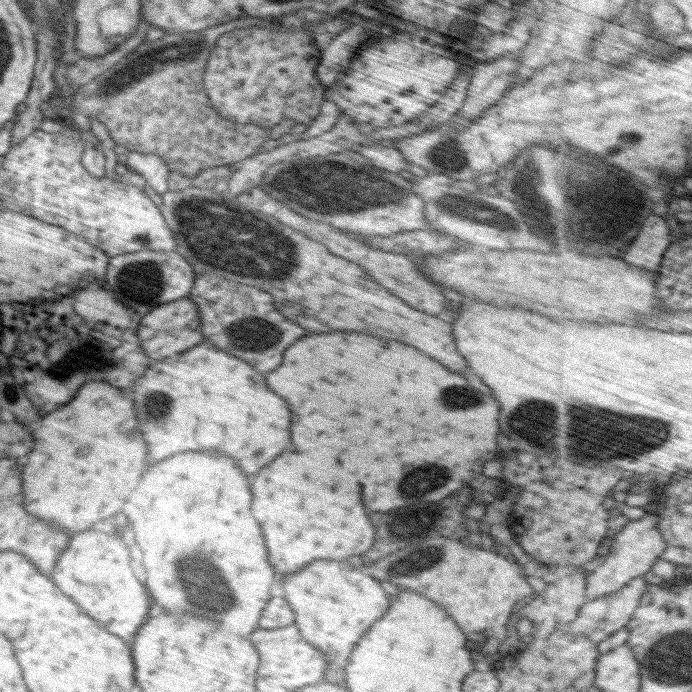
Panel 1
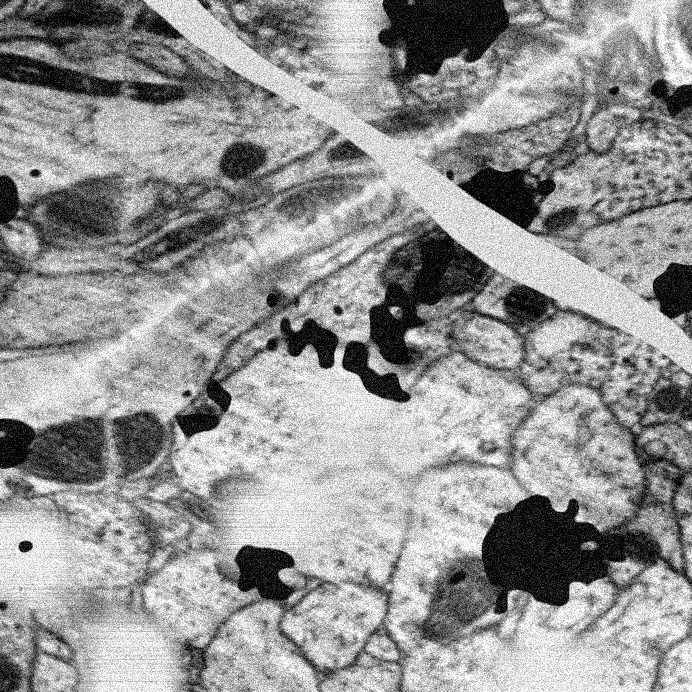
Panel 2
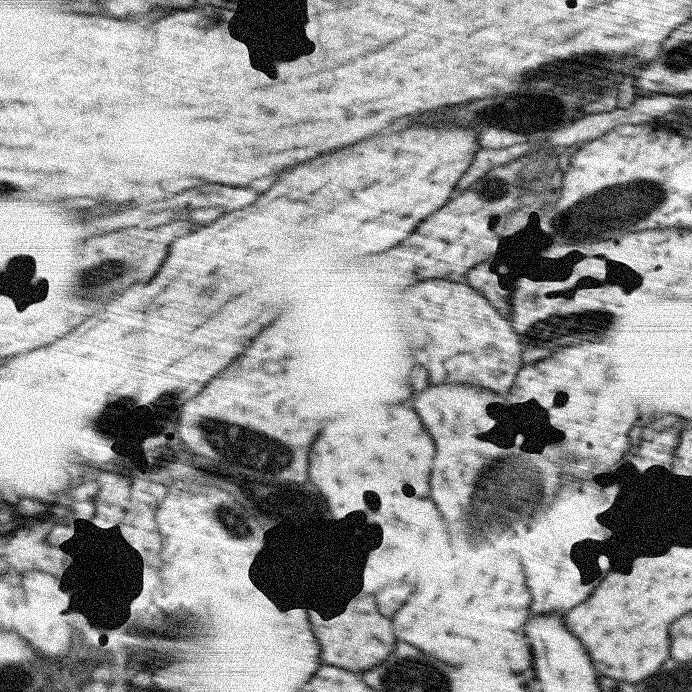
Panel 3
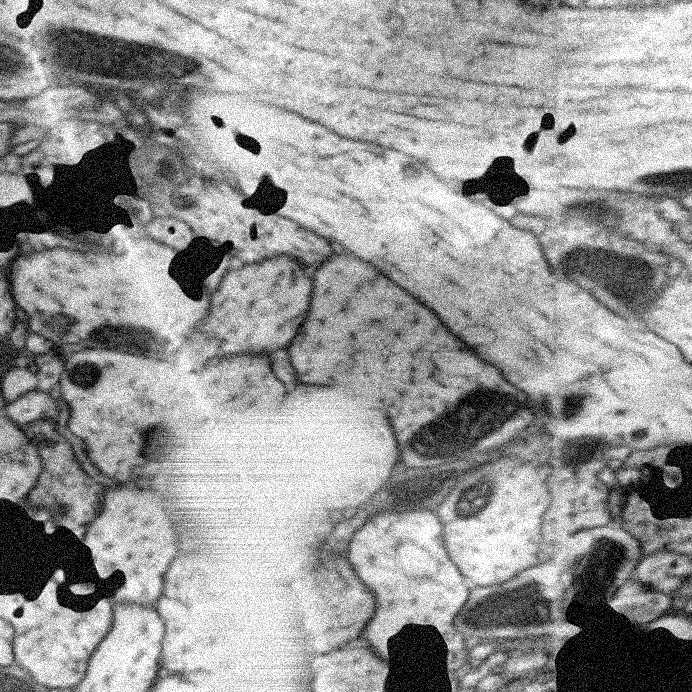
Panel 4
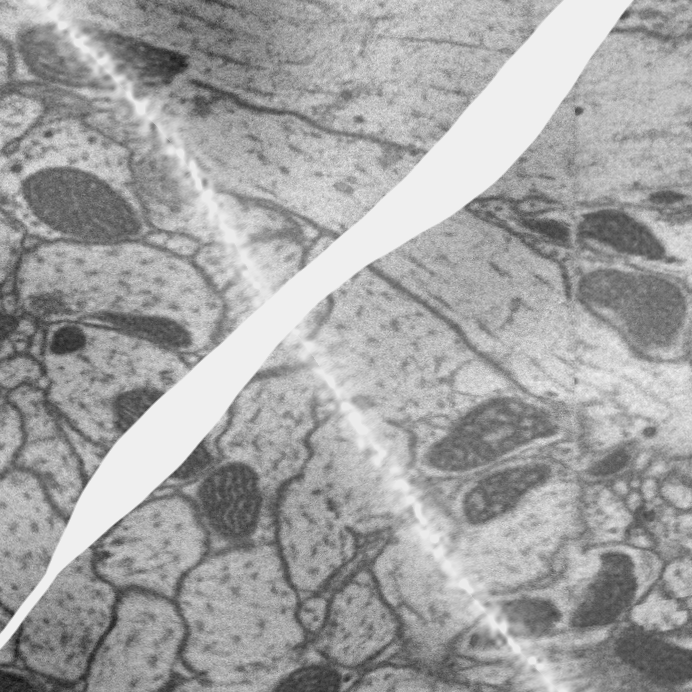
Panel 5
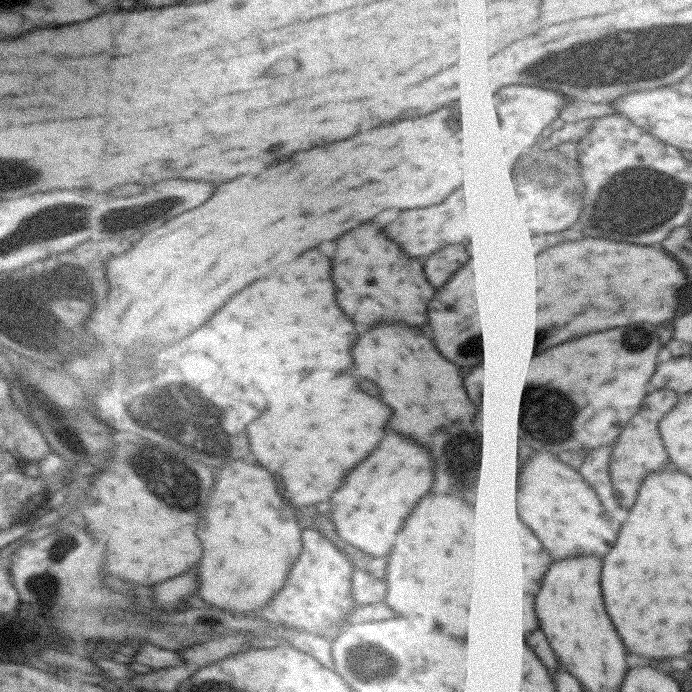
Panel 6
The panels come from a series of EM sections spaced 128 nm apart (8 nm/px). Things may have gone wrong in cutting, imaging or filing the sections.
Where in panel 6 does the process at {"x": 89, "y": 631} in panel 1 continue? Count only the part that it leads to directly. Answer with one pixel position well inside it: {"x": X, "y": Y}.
{"x": 668, "y": 553}

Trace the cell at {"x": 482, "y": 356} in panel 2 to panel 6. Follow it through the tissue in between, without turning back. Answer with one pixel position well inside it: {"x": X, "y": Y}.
{"x": 442, "y": 265}

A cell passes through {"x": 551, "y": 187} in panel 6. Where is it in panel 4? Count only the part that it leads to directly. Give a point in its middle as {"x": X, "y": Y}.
{"x": 180, "y": 186}

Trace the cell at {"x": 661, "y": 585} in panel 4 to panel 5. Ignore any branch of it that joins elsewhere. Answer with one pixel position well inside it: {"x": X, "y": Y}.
{"x": 682, "y": 578}

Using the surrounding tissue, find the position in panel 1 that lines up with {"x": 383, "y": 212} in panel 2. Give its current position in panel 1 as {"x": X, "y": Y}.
{"x": 287, "y": 193}

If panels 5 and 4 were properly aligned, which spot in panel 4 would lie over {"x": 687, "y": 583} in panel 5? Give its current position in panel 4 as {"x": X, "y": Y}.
{"x": 671, "y": 563}

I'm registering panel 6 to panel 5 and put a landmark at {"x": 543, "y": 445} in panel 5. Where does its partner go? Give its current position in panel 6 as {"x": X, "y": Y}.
{"x": 147, "y": 437}

